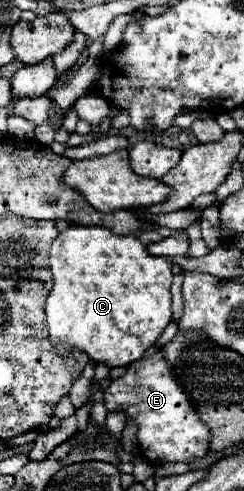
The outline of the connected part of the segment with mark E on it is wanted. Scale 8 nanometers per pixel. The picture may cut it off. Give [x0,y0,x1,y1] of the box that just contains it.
[104,350,210,462]

